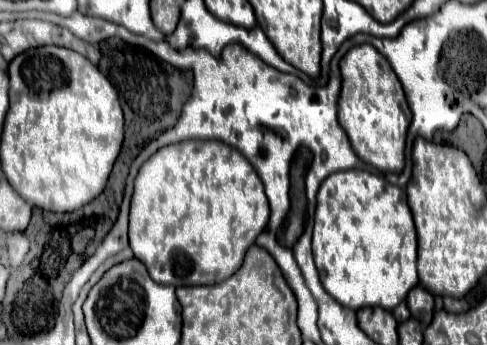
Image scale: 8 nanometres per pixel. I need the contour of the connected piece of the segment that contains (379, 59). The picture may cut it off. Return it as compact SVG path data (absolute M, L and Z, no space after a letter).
M360 44L342 58L340 70L342 94L338 100L338 118L354 152L380 172L402 172L406 164L404 148L412 112L390 62L374 46Z

